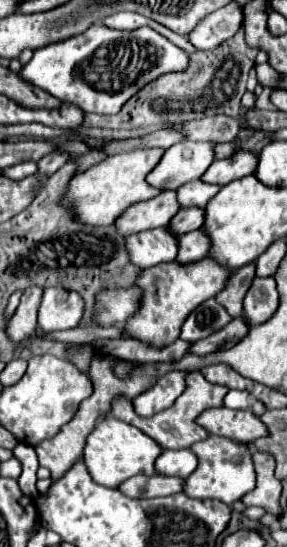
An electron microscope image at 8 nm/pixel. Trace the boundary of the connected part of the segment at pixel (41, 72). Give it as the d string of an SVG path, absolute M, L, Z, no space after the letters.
M102 23L90 25L84 33L36 49L30 63L20 71L22 79L48 91L52 97L76 103L86 113L116 115L124 103L146 83L166 73L188 69L188 53L172 45L150 27L136 31L116 31Z

